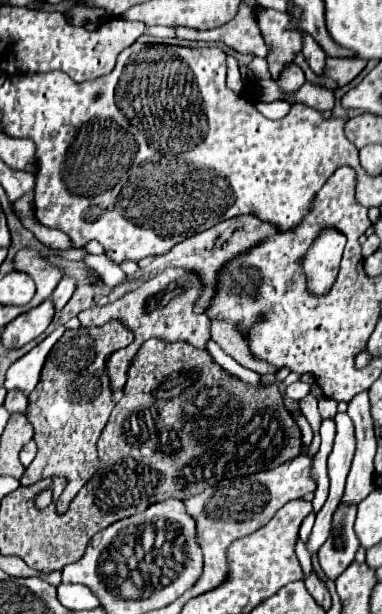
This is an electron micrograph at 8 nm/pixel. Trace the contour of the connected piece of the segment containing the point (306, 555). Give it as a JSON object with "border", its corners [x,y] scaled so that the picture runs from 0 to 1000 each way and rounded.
{"border":[[[777,879],[775,883],[775,896],[780,896],[780,912],[785,912],[785,922],[791,922],[791,928],[796,928],[796,938],[806,941],[812,935],[817,935],[817,919],[812,919],[812,899],[801,896],[801,889]]]}

